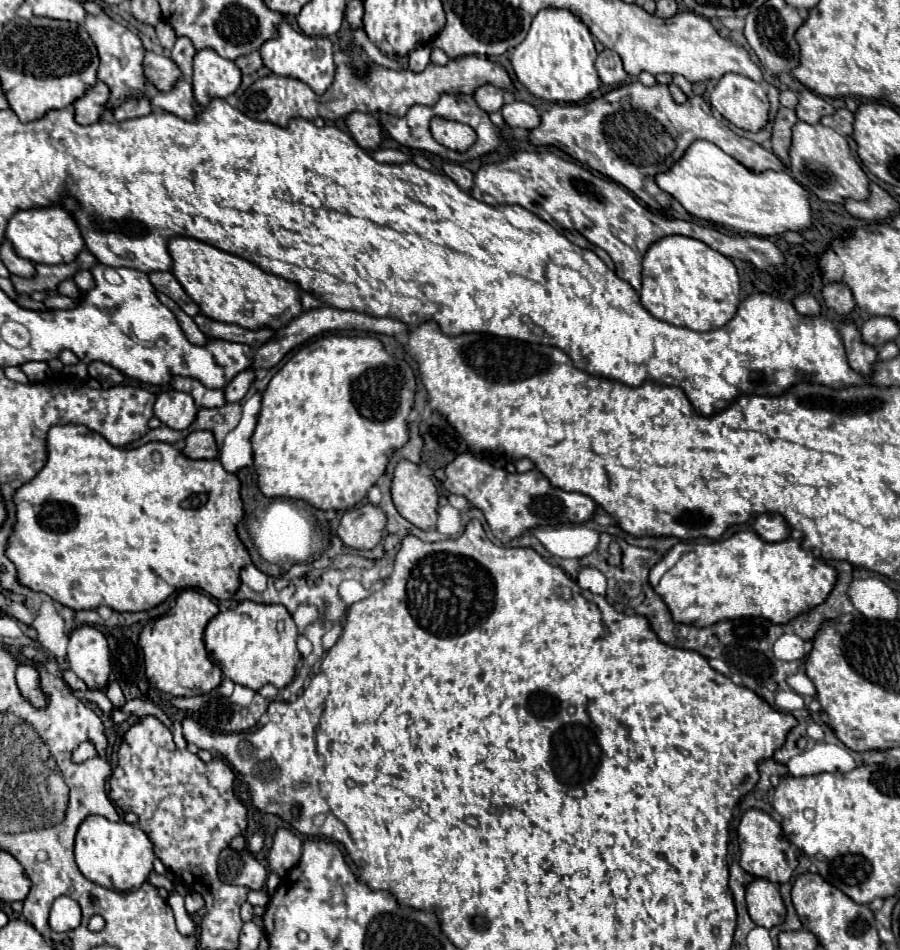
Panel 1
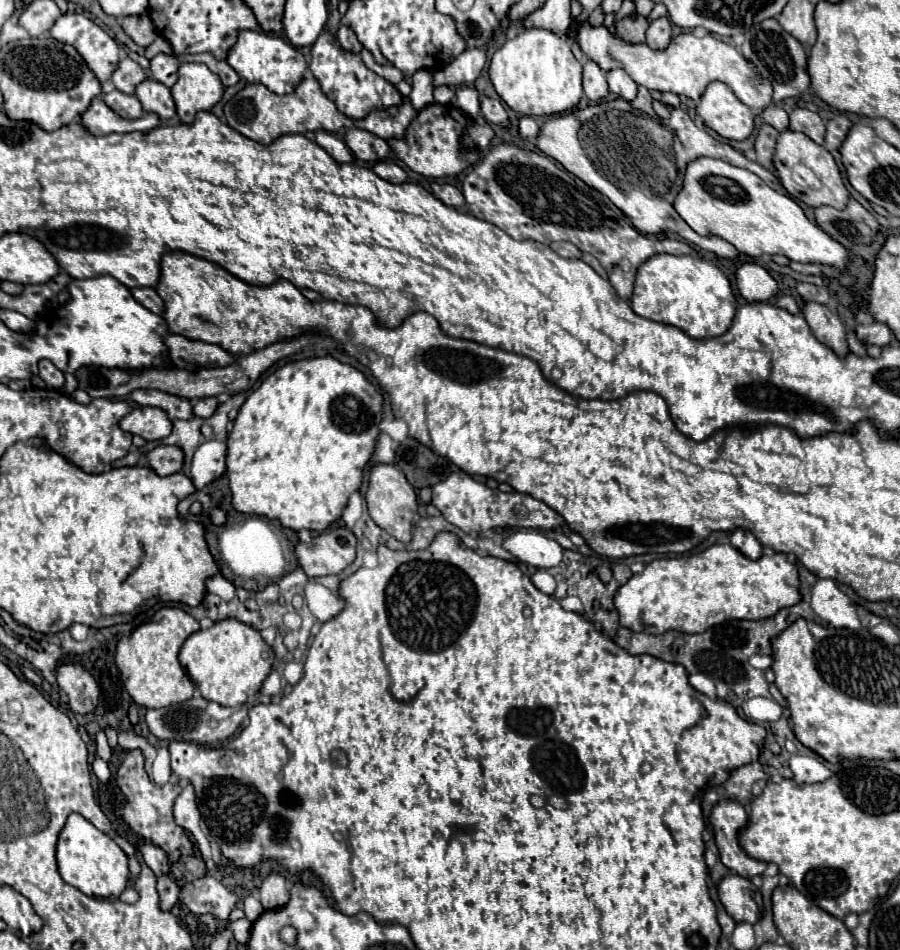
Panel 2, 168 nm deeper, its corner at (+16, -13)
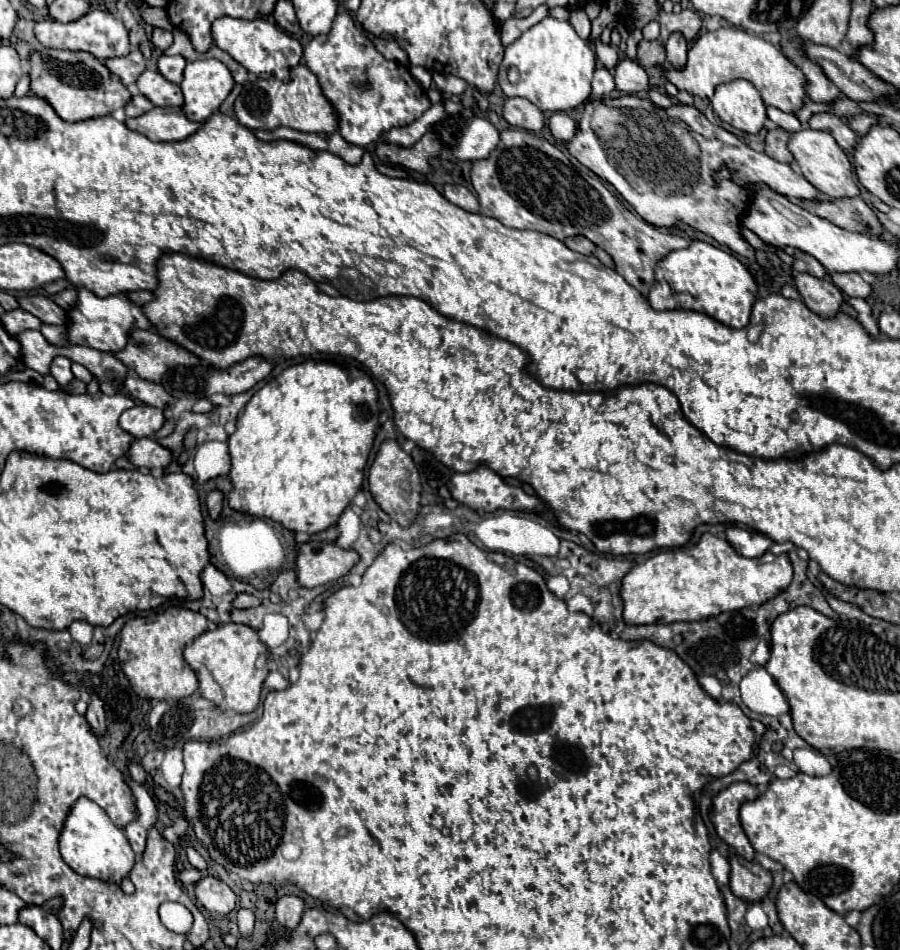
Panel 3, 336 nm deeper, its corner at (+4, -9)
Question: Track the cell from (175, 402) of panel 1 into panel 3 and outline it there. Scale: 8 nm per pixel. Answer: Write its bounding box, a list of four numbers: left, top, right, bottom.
[118,404,164,438]

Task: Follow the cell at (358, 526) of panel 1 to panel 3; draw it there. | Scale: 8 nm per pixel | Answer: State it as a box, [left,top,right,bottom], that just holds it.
[296,542,356,588]

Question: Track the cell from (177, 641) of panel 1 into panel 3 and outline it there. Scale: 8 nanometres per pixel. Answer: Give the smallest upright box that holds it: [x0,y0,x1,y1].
[118,606,208,700]

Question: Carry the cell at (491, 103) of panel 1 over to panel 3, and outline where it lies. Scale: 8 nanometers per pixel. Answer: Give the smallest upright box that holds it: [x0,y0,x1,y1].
[504,98,546,132]

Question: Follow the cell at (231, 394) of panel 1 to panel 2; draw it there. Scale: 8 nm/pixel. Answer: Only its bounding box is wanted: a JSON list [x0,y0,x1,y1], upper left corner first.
[194,398,218,418]

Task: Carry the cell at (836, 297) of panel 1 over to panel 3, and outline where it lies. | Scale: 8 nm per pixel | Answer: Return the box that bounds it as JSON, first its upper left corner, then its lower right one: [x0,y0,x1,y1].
[794,252,826,278]

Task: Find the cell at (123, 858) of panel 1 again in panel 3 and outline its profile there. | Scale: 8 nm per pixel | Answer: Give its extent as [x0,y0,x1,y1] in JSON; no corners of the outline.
[58,798,134,884]

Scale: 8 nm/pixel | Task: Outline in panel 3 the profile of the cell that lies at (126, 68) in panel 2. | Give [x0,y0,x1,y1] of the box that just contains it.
[104,50,146,86]

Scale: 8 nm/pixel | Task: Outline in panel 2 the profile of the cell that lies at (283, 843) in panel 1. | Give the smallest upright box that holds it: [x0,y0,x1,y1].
[260,872,288,910]

